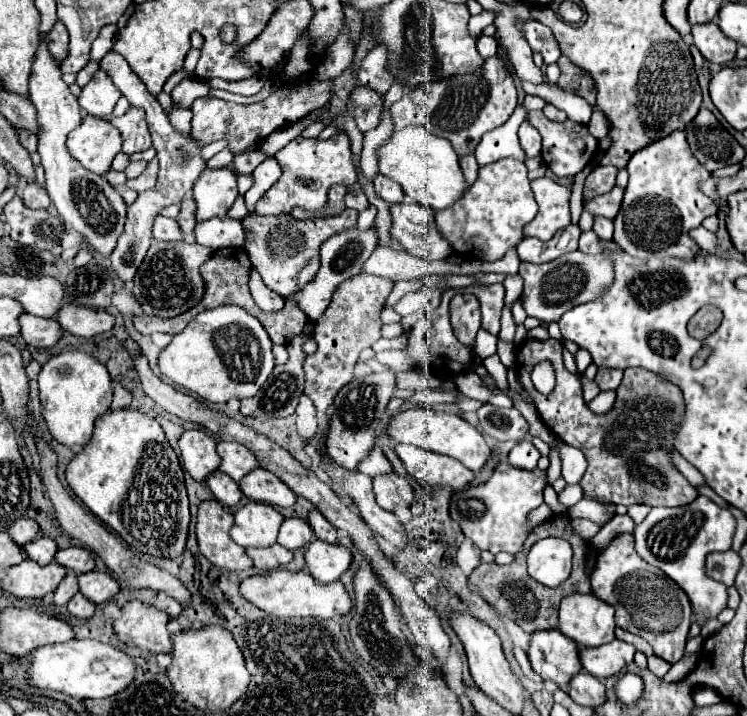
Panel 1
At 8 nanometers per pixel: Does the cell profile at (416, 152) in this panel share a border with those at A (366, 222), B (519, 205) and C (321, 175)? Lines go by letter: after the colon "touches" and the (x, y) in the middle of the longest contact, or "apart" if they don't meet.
A: apart
B: touches (455, 201)
C: apart

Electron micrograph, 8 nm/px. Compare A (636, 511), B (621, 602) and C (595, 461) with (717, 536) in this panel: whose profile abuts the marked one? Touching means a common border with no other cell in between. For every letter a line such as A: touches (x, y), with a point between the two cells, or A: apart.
A: touches (645, 517)
B: touches (665, 574)
C: touches (677, 506)

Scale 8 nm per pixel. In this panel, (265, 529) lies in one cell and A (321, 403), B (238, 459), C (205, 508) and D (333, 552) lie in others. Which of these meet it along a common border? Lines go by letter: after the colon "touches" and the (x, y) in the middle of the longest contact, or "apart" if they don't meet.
A: apart
B: apart
C: touches (229, 533)
D: apart

